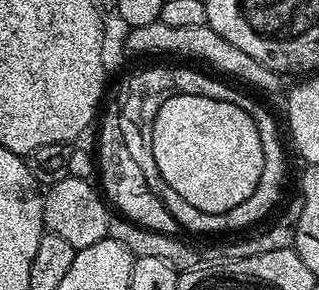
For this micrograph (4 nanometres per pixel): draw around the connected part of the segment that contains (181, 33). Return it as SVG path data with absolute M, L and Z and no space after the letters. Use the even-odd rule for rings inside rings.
M162 21L140 27L129 29L126 33L126 46L136 54L176 54L182 56L184 60L190 62L200 62L211 64L215 73L223 77L232 78L235 76L238 80L243 80L246 84L255 84L258 88L266 88L275 79L275 72L271 68L266 68L260 62L248 58L244 50L237 46L232 46L228 38L220 38L216 30L212 30L209 24L204 26L168 26Z

